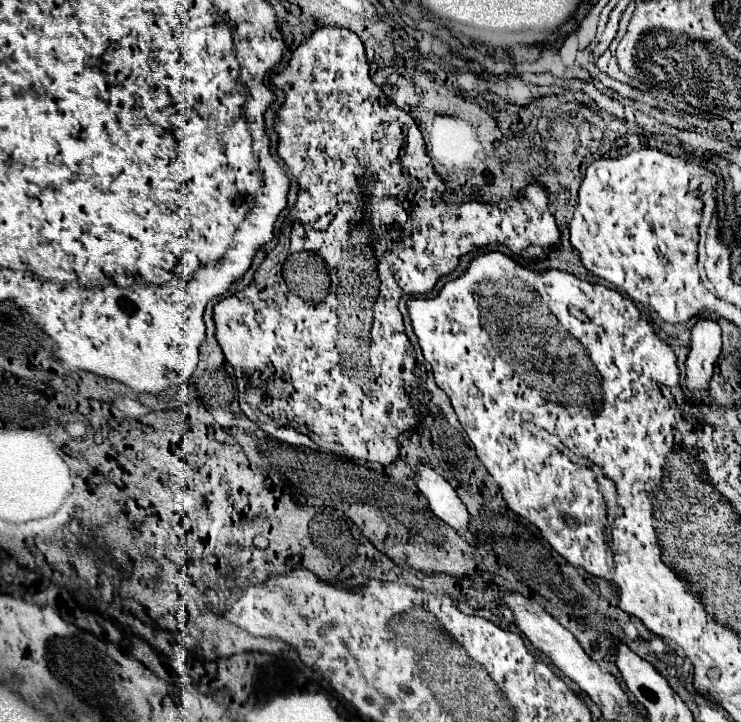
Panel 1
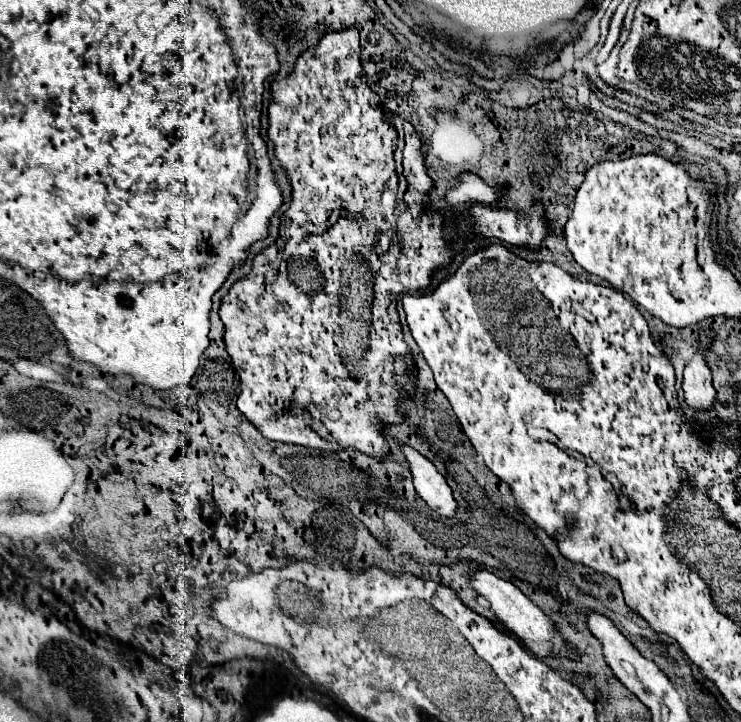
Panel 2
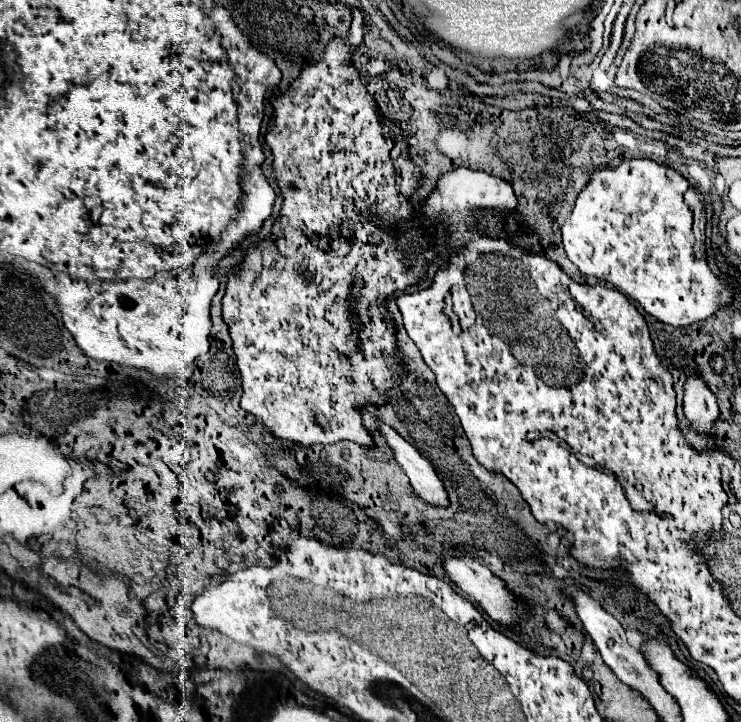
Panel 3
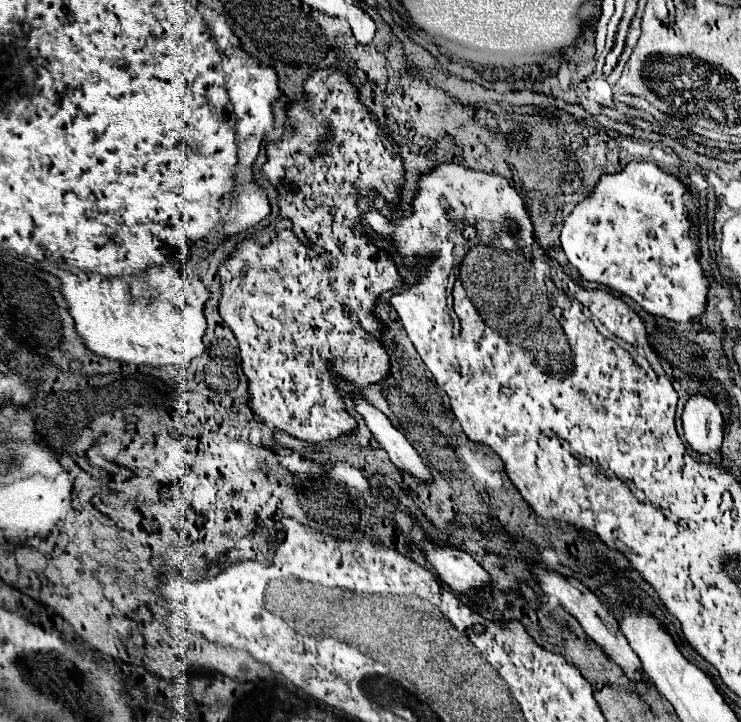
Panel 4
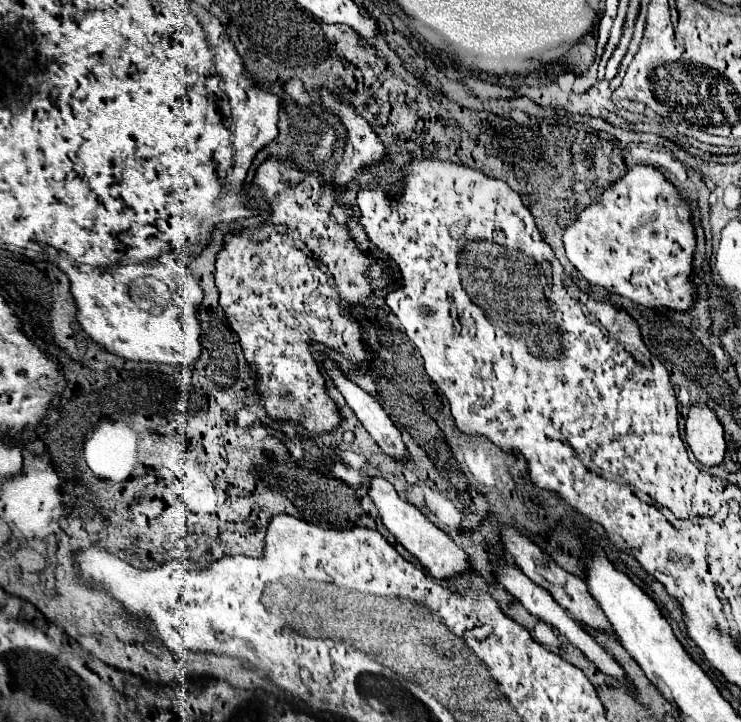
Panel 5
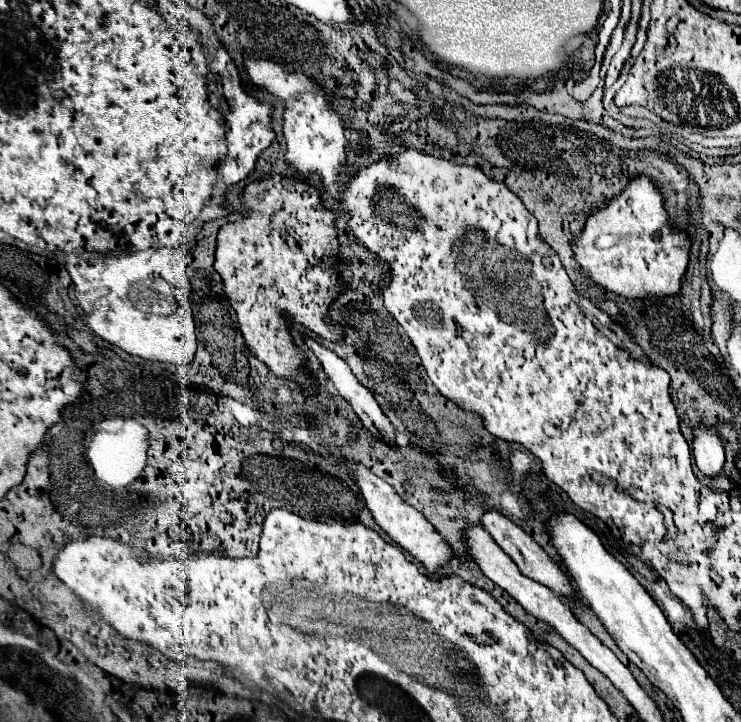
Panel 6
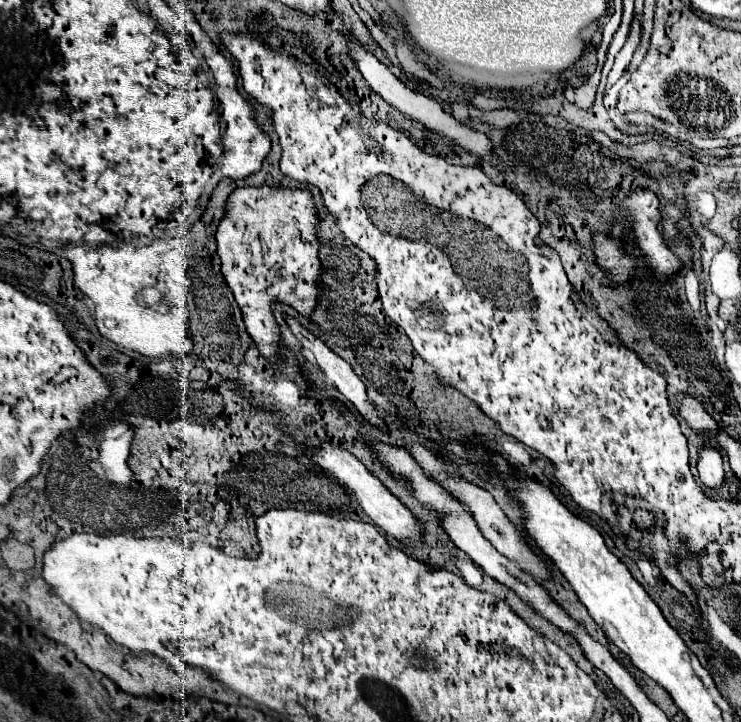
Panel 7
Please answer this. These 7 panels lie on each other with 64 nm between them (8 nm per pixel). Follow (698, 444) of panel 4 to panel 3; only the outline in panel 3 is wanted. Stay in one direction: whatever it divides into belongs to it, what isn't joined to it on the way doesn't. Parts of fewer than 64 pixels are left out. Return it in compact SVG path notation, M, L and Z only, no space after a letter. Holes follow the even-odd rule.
M688 374L688 378L686 378L686 384L684 384L684 414L692 422L692 428L698 430L698 432L702 432L702 434L710 432L712 426L714 426L714 422L720 416L714 392L706 386L706 382L698 374Z

